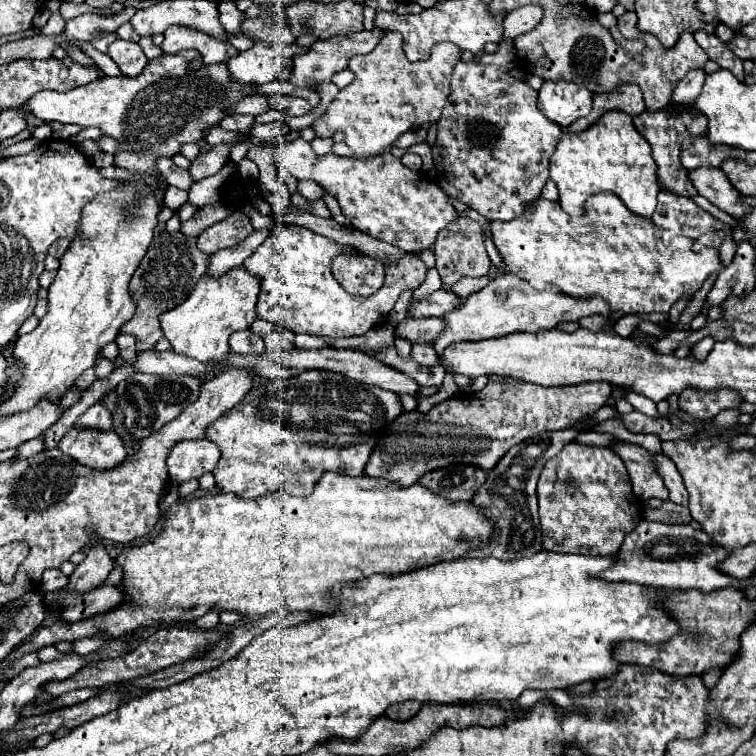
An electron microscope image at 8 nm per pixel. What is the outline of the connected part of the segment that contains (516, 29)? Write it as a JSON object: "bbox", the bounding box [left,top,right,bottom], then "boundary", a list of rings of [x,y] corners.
{"bbox":[504,5,542,41],"boundary":[[[524,5],[510,11],[504,17],[504,41],[514,41],[518,35],[532,31],[542,19],[542,9],[538,5]]]}

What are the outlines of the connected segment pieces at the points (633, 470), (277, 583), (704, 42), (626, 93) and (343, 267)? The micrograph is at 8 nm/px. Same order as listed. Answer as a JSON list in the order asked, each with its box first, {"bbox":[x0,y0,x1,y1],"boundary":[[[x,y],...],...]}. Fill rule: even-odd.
[{"bbox":[610,439,668,499],"boundary":[[[616,439],[610,449],[624,461],[634,493],[640,499],[650,499],[650,497],[658,497],[658,499],[668,499],[668,491],[662,483],[662,479],[658,477],[658,473],[650,471],[650,459],[648,459],[648,451],[642,449],[640,445],[634,443],[626,443]]]},{"bbox":[16,473,496,655],"boundary":[[[326,473],[310,497],[272,493],[256,499],[240,499],[236,495],[222,493],[190,501],[186,499],[180,503],[176,485],[170,485],[160,499],[160,509],[166,517],[160,537],[152,543],[132,547],[116,559],[124,571],[128,599],[122,603],[120,611],[110,611],[110,615],[100,615],[98,619],[86,619],[70,625],[42,627],[36,637],[24,641],[16,649],[18,655],[38,651],[44,645],[56,645],[58,641],[78,641],[92,637],[98,631],[106,631],[108,637],[120,637],[138,627],[150,627],[156,623],[194,621],[212,607],[220,611],[240,611],[242,615],[254,617],[262,617],[280,609],[304,611],[306,599],[312,595],[328,593],[336,583],[358,581],[370,577],[372,573],[398,575],[418,567],[434,565],[438,561],[458,559],[468,551],[490,543],[490,537],[496,533],[496,527],[472,501],[454,503],[420,483],[402,487],[394,481],[368,475],[350,479],[344,475]]]},{"bbox":[694,29,744,81],"boundary":[[[702,29],[694,33],[694,39],[698,41],[698,45],[706,51],[706,55],[708,55],[712,61],[716,61],[722,69],[732,71],[738,81],[744,81],[742,59],[736,57],[736,55],[732,53],[732,49],[730,49],[724,41],[720,41],[716,35],[710,35],[710,33],[702,31]]]},{"bbox":[566,85,646,133],"boundary":[[[620,85],[616,91],[612,93],[606,93],[606,95],[594,95],[594,105],[592,105],[592,111],[590,115],[578,119],[576,123],[568,125],[566,131],[568,133],[576,133],[576,131],[586,131],[592,123],[596,123],[604,113],[608,111],[624,111],[632,117],[640,115],[642,111],[646,111],[644,107],[644,99],[642,99],[642,93],[636,85]]]},{"bbox":[332,251,386,295],"boundary":[[[342,251],[332,259],[332,275],[352,295],[374,295],[386,277],[384,263],[364,255]]]}]

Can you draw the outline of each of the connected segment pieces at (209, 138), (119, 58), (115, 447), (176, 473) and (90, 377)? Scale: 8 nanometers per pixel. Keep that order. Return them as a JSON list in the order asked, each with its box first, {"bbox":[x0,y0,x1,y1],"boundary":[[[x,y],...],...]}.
[{"bbox":[204,127,242,145],"boundary":[[[210,127],[208,131],[204,131],[206,133],[206,143],[210,143],[210,145],[218,145],[218,143],[232,143],[234,141],[234,137],[238,137],[238,141],[240,141],[240,137],[242,137],[242,133],[238,133],[238,131],[222,131],[220,127]]]},{"bbox":[108,39,148,77],"boundary":[[[116,39],[114,43],[110,43],[108,47],[108,55],[116,61],[116,65],[120,67],[120,71],[126,77],[136,77],[142,73],[142,69],[148,65],[146,55],[142,53],[138,43],[132,41],[124,41],[124,39]]]},{"bbox":[58,427,126,469],"boundary":[[[70,427],[60,439],[58,449],[74,457],[78,463],[94,469],[110,469],[122,463],[126,457],[126,443],[114,429],[94,431],[82,427]]]},{"bbox":[168,439,220,483],"boundary":[[[208,439],[180,441],[172,447],[168,455],[168,471],[174,483],[184,483],[190,479],[200,479],[204,473],[214,471],[220,459],[218,447]]]},{"bbox":[74,369,96,391],"boundary":[[[86,369],[86,371],[76,379],[74,387],[78,387],[80,391],[84,391],[84,389],[88,389],[94,381],[96,381],[96,373],[94,373],[94,369]]]}]

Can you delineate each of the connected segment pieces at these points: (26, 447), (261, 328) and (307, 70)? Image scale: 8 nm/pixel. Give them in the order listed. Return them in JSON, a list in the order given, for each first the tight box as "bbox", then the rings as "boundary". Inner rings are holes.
[{"bbox":[16,437,44,459],"boundary":[[[36,437],[28,443],[22,443],[18,449],[16,449],[16,459],[22,459],[22,457],[32,457],[36,453],[40,453],[44,449],[44,443],[42,443],[42,437]]]},{"bbox":[250,318,277,336],"boundary":[[[257,318],[251,325],[250,329],[252,329],[252,332],[257,334],[259,333],[260,336],[264,336],[268,333],[271,333],[275,330],[277,330],[276,326],[273,323],[270,323],[268,321],[262,320]]]},{"bbox":[290,27,384,89],"boundary":[[[374,27],[372,31],[360,31],[360,33],[352,33],[352,35],[336,35],[334,39],[328,39],[328,41],[316,41],[306,53],[302,55],[296,55],[294,57],[294,65],[292,65],[292,73],[290,73],[290,83],[294,87],[306,87],[306,89],[312,89],[320,83],[330,83],[332,81],[332,75],[346,69],[348,67],[348,61],[354,57],[354,55],[360,55],[360,53],[370,53],[378,41],[384,37],[384,31]]]}]

